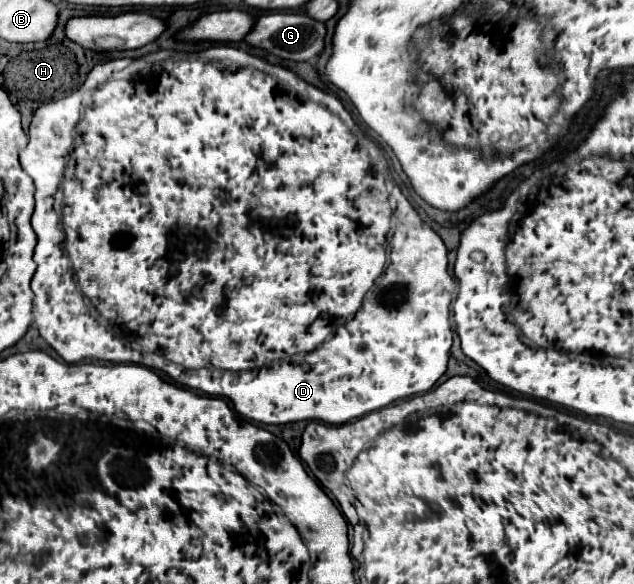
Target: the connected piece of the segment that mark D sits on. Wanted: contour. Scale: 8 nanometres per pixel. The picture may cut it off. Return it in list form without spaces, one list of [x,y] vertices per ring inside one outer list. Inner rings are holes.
[[[229,45],[211,46],[206,50],[189,54],[179,51],[159,51],[159,53],[145,55],[141,59],[122,58],[117,61],[109,61],[109,63],[97,65],[95,69],[92,69],[84,85],[87,85],[87,89],[91,89],[92,93],[89,92],[90,90],[85,90],[82,85],[68,96],[51,100],[51,103],[45,103],[35,111],[33,121],[29,125],[29,143],[19,155],[23,171],[35,181],[35,187],[37,187],[33,229],[39,237],[39,243],[37,243],[35,255],[33,255],[33,259],[37,263],[37,271],[31,281],[31,289],[35,293],[35,301],[33,301],[35,325],[37,325],[41,337],[67,363],[77,363],[77,361],[95,357],[95,359],[113,361],[113,363],[129,363],[131,361],[131,363],[145,365],[145,367],[153,369],[153,359],[149,359],[147,353],[163,355],[167,361],[173,361],[173,363],[165,363],[165,373],[175,383],[179,383],[187,389],[193,389],[193,391],[203,391],[207,395],[229,397],[233,401],[237,413],[241,413],[243,417],[247,417],[251,421],[267,423],[267,425],[269,423],[283,425],[283,423],[295,423],[295,421],[321,421],[321,423],[329,423],[329,425],[343,425],[343,423],[363,417],[371,411],[383,409],[383,407],[395,403],[397,399],[405,399],[405,397],[411,397],[417,393],[427,393],[439,381],[439,377],[445,373],[447,361],[449,361],[449,349],[451,349],[449,313],[451,302],[457,293],[457,282],[453,276],[449,275],[449,269],[447,269],[447,247],[441,241],[441,237],[429,225],[425,225],[421,221],[421,217],[417,215],[417,211],[413,209],[409,200],[405,199],[399,185],[391,176],[388,161],[381,150],[375,147],[373,141],[367,141],[363,137],[363,131],[335,95],[323,93],[321,89],[305,83],[303,79],[299,79],[293,71],[289,71],[285,67],[271,65],[261,57],[253,57],[245,51],[229,47]],[[121,69],[125,69],[123,77],[111,79],[111,75]],[[63,177],[65,177],[65,181],[63,181],[61,221],[59,221],[59,215],[55,211],[55,193],[57,193],[57,187]],[[379,275],[381,275],[381,289],[391,291],[391,293],[381,293],[381,295],[385,295],[381,299],[377,297],[377,293],[373,289],[369,291],[369,287],[373,287],[373,283]],[[395,285],[405,289],[403,303],[401,303],[401,299],[395,301]],[[83,295],[89,297],[89,301],[93,303],[93,307],[97,309],[101,319],[105,319],[107,327],[97,323],[89,315]],[[299,351],[301,353],[311,351],[311,353],[307,357],[303,357],[301,361],[292,363],[289,357]]]

